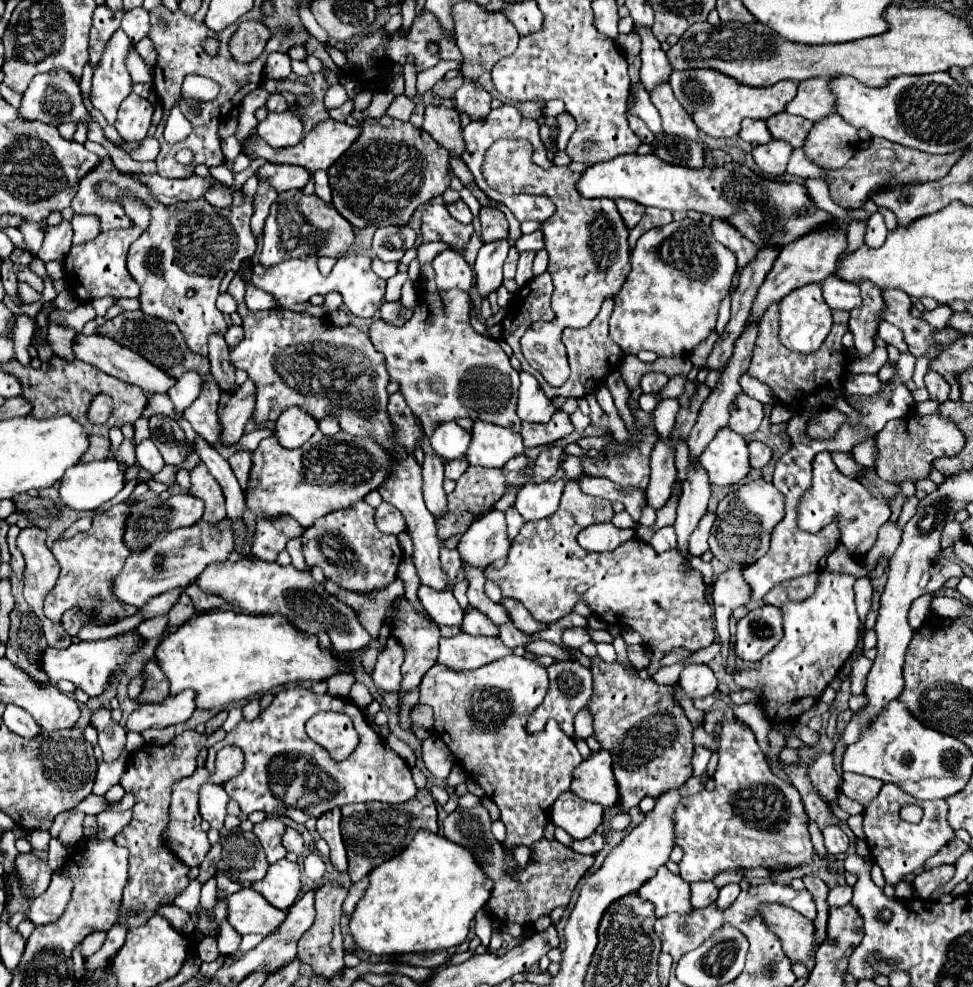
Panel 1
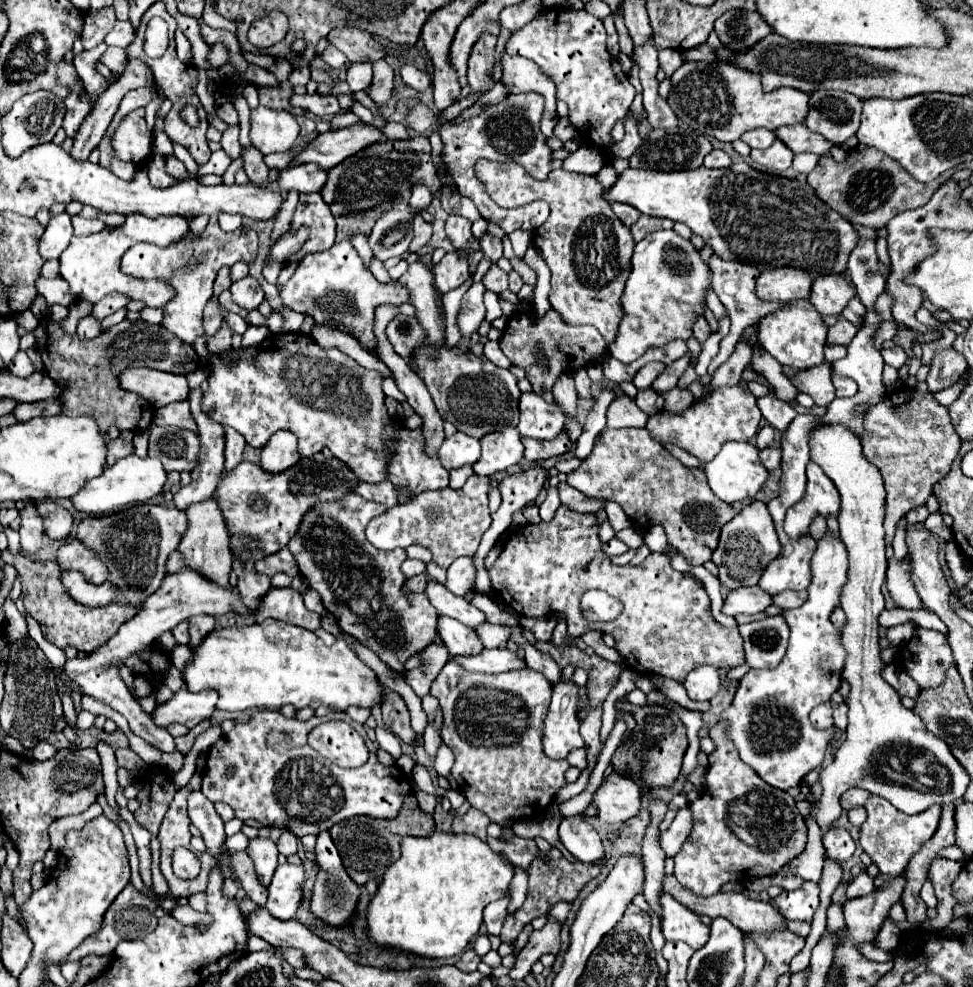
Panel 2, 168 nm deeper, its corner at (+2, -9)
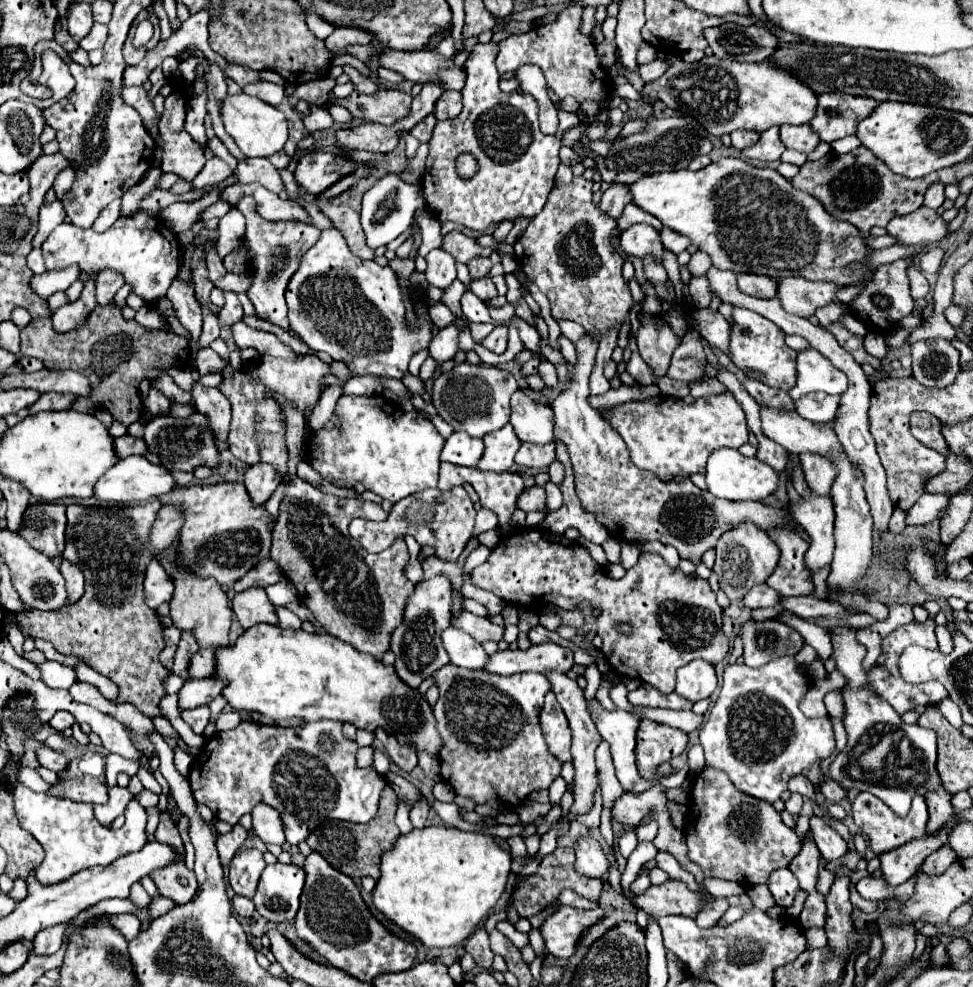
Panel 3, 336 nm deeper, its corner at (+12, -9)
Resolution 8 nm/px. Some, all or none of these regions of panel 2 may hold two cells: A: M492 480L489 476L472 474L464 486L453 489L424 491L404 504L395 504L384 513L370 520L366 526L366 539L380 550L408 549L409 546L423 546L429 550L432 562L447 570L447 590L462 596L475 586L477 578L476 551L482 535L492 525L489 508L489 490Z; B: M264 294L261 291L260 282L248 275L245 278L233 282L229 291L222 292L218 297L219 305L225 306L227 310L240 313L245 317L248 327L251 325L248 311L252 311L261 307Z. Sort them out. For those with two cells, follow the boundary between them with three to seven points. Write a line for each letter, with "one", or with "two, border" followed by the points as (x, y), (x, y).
A: two, border (474, 555), (459, 555), (447, 569)
B: two, border (229, 291), (231, 297), (247, 312)

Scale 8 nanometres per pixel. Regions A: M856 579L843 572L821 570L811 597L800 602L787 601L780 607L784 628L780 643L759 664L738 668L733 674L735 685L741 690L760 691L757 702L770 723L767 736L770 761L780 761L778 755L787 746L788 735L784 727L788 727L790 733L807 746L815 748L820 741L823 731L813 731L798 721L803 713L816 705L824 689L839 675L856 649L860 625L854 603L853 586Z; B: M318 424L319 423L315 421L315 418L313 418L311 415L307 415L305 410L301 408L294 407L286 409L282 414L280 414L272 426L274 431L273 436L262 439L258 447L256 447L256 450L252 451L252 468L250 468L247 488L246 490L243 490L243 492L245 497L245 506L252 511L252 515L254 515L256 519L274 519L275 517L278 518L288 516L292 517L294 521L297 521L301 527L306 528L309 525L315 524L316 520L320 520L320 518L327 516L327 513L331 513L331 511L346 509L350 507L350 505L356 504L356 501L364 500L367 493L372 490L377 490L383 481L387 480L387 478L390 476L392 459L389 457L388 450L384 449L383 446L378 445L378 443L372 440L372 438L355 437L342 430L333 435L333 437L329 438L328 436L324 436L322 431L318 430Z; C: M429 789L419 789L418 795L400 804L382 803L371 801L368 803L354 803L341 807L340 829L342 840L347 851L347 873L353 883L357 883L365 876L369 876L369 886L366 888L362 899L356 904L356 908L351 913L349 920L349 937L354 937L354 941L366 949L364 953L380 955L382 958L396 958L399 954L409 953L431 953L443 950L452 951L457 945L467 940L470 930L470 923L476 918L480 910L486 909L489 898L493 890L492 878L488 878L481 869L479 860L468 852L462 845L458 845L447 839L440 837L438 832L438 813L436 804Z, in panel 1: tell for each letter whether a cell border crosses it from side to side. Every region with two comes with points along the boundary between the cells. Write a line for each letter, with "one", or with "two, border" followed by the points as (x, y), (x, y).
A: one
B: two, border (317, 430), (300, 446), (295, 448), (284, 447), (273, 435)
C: two, border (436, 833), (428, 828), (420, 828), (398, 854), (377, 865), (369, 875)

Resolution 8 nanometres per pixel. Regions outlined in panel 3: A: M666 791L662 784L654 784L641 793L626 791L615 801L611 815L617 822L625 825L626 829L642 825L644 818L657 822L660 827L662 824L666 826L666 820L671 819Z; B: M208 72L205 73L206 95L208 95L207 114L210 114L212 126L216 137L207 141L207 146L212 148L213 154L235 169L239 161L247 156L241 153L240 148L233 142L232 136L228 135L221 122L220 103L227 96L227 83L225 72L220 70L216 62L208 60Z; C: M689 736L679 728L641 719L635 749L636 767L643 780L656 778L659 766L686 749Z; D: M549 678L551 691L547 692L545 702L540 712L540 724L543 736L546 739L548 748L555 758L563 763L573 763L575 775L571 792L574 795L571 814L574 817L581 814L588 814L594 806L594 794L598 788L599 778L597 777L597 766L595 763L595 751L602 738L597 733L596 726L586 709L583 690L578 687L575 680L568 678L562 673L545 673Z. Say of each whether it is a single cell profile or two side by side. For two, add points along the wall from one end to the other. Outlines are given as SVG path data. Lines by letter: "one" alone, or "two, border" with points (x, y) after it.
A: one
B: two, border (216, 137), (227, 149), (238, 161)
C: one
D: two, border (551, 690), (570, 728), (570, 753), (572, 761)

